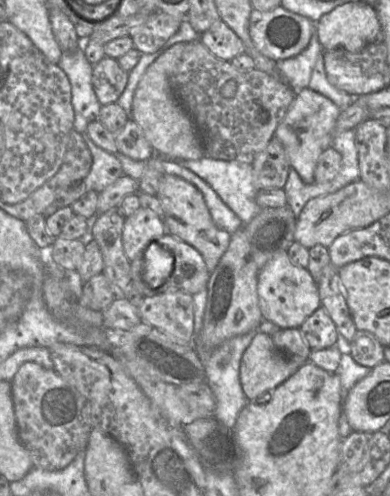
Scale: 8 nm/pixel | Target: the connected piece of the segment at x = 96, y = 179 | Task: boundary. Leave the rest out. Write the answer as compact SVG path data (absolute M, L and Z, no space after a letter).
M86 132L81 134L91 156L92 166L88 175L83 180L86 192L102 192L124 175L121 162L113 153L103 150L95 145Z

